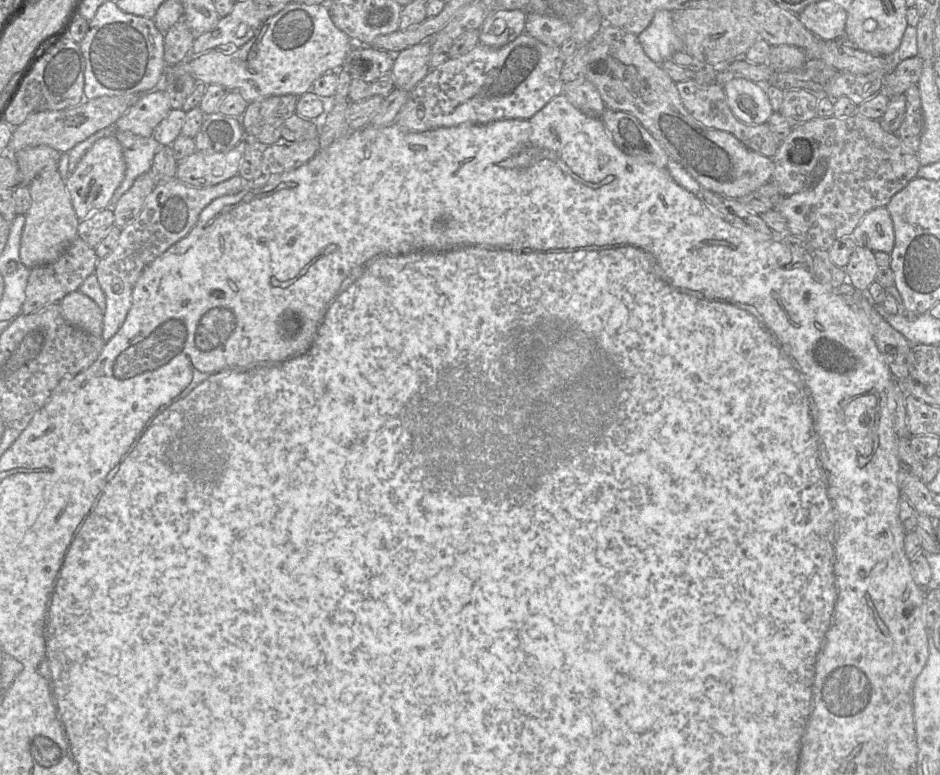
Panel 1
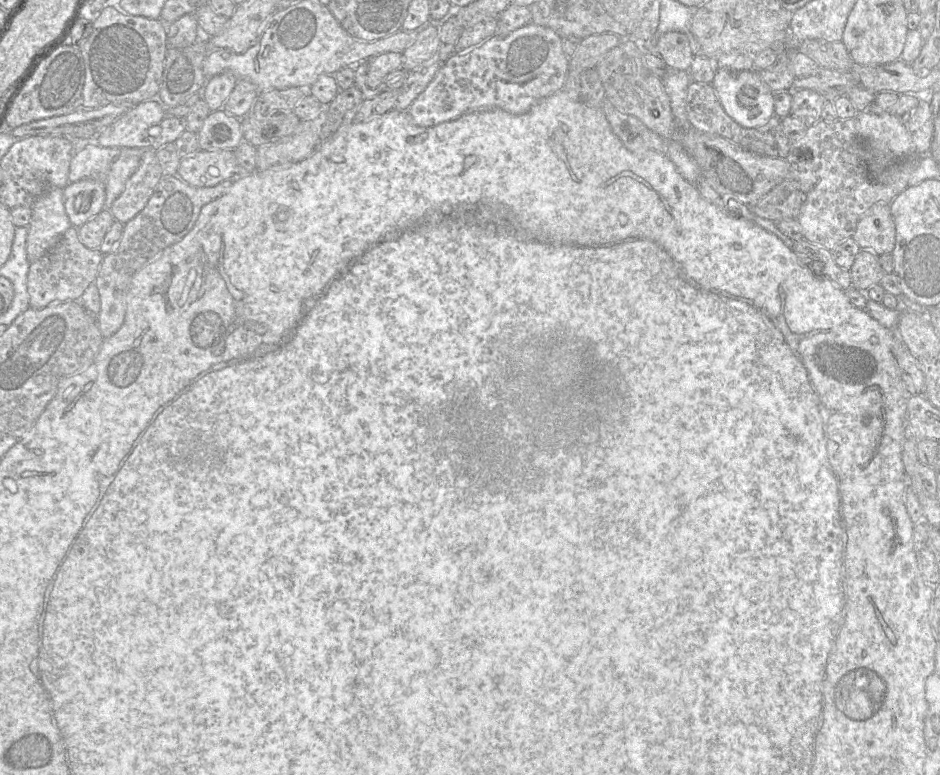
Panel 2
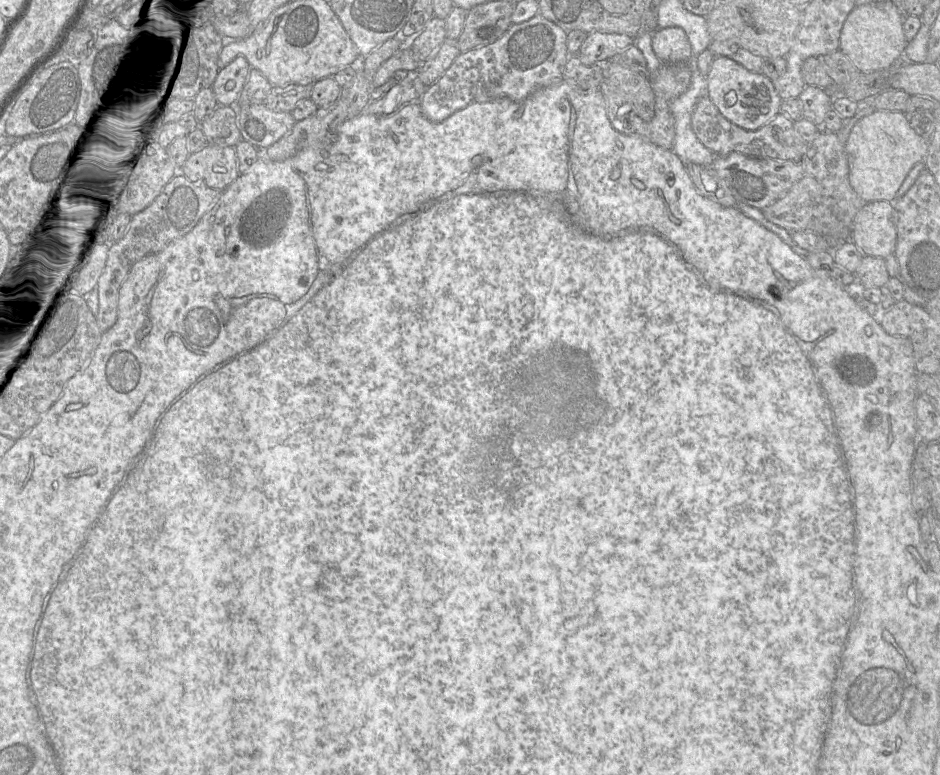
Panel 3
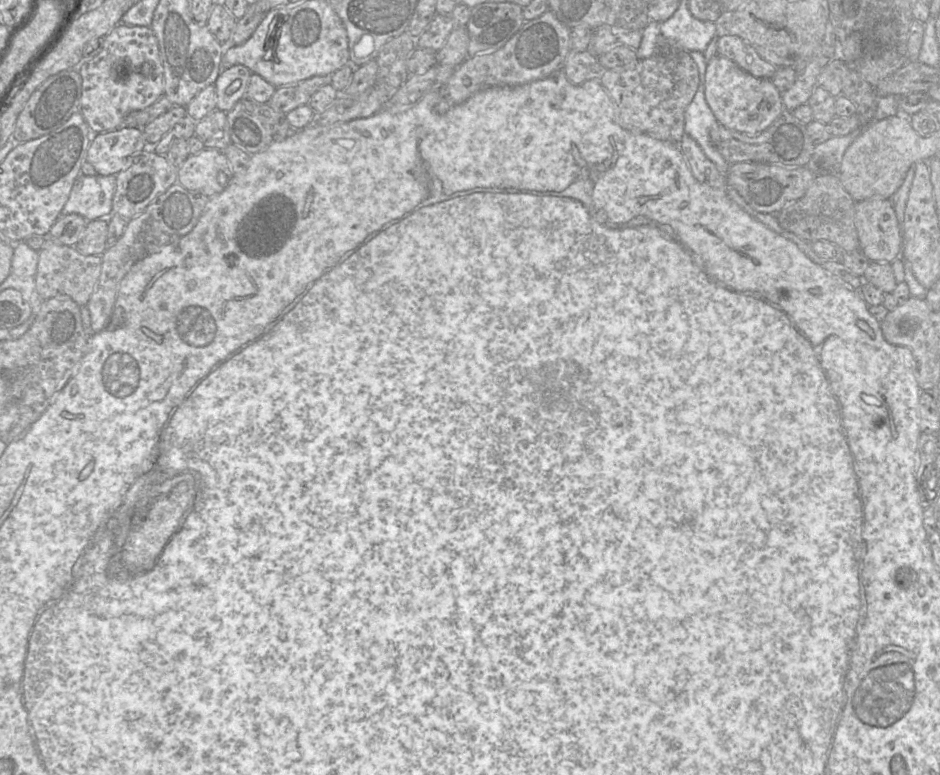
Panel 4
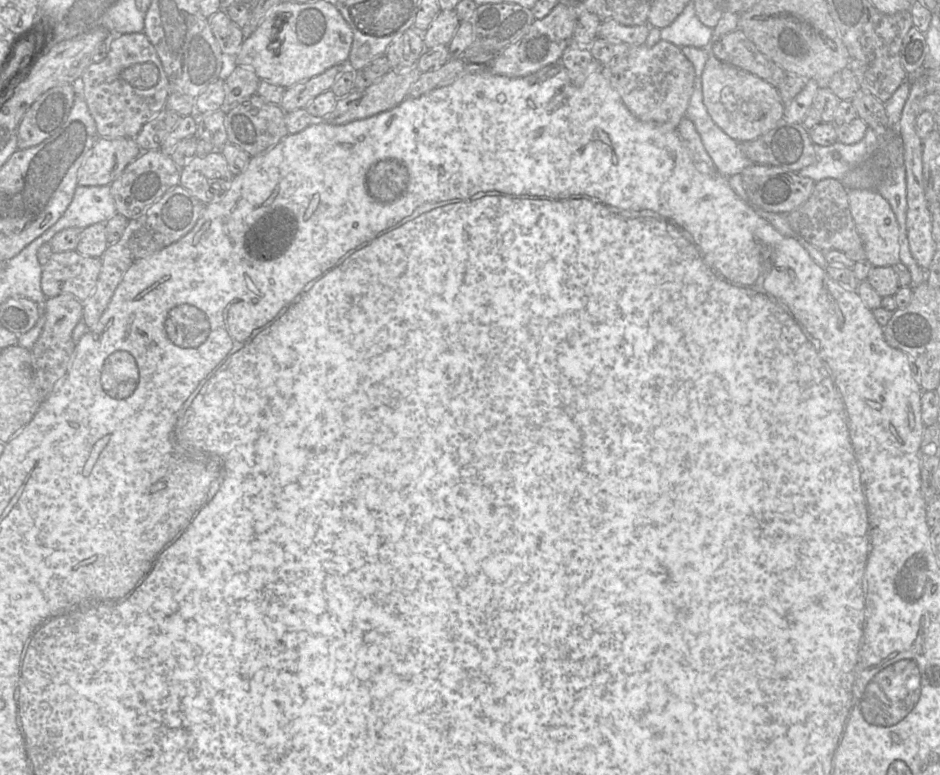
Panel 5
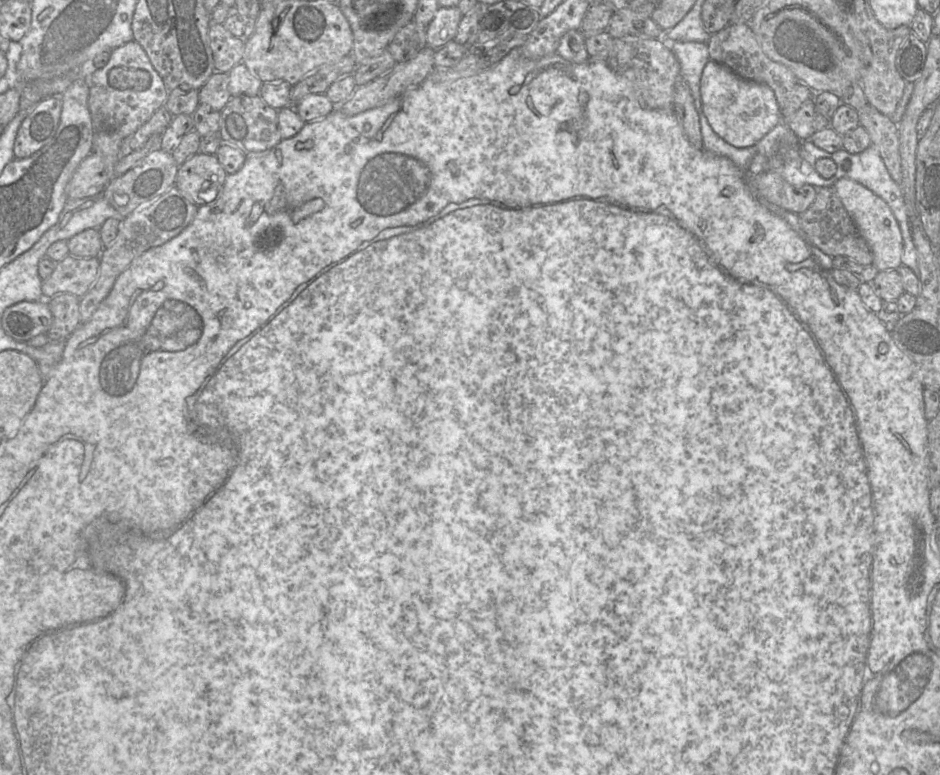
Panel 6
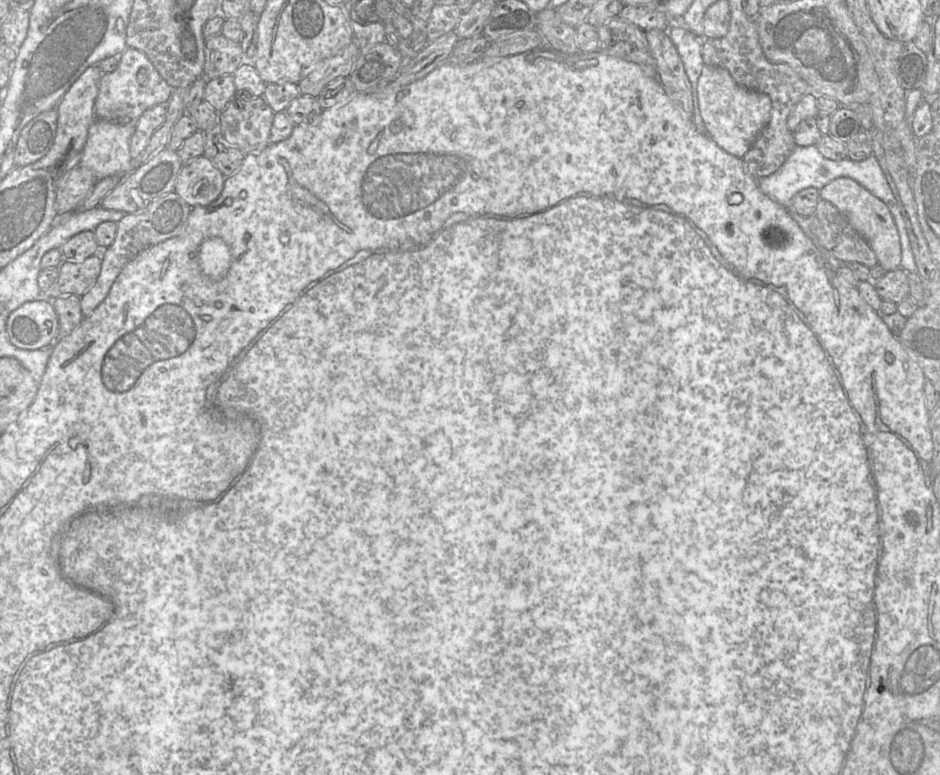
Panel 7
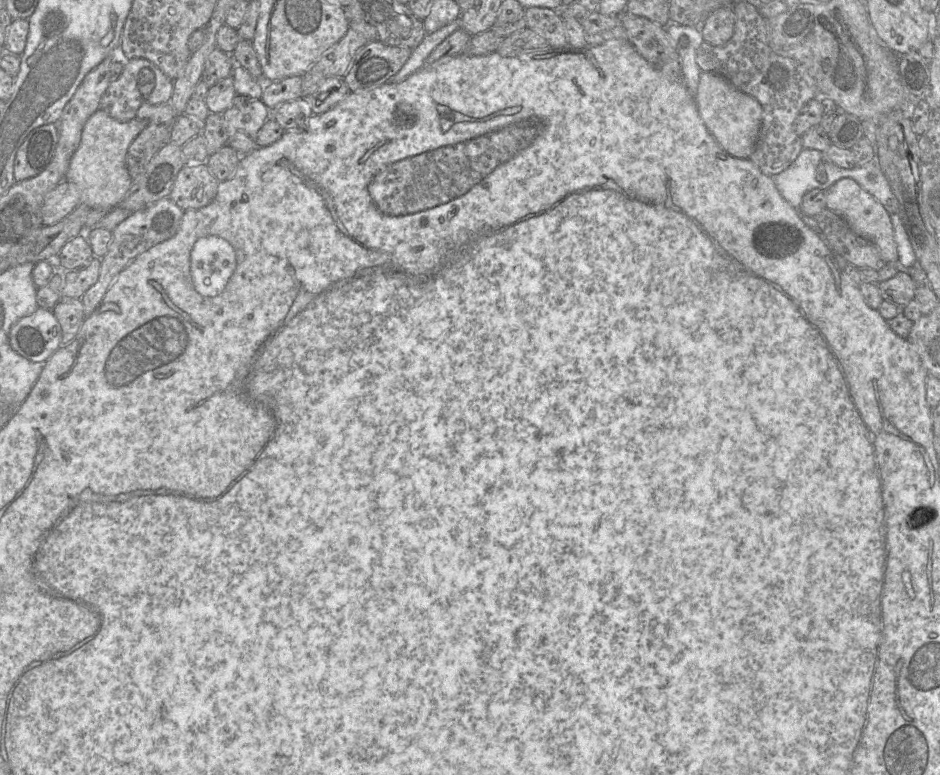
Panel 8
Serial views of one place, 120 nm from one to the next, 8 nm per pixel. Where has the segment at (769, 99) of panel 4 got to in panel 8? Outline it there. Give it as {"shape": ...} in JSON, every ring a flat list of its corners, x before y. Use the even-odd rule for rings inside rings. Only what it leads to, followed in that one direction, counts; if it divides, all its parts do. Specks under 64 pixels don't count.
{"shape":[[701,72,694,99,703,123,718,144,734,158,749,159,754,151,762,120,760,103,738,90,724,77,712,72]]}

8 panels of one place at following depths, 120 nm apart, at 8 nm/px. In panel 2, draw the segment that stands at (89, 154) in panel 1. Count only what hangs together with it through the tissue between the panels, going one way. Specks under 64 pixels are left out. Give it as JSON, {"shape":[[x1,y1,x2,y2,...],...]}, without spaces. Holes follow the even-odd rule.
{"shape":[[93,179,68,183,63,189,63,202,72,227,79,228,105,207,105,188]]}

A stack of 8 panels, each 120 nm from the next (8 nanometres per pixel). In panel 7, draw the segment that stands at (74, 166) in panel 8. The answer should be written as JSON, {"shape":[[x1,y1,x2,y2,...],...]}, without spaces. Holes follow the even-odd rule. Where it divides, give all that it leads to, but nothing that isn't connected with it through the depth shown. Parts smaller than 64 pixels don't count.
{"shape":[[95,119,88,130,80,166,91,170,97,181,113,176,127,176,133,169,130,141,136,126,119,125]]}

